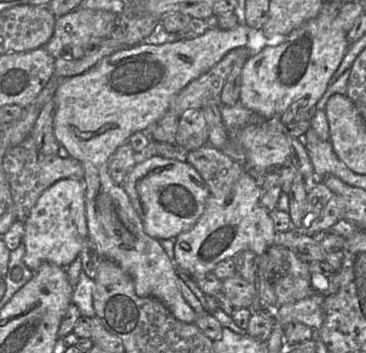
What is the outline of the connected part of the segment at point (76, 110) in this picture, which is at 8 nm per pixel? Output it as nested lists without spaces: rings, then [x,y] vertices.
[[[240,23],[231,30],[211,28],[192,39],[161,44],[140,43],[103,57],[82,74],[62,78],[53,96],[55,102],[54,135],[69,155],[79,160],[84,166],[88,237],[96,244],[104,259],[113,260],[132,277],[135,292],[139,297],[159,299],[175,318],[186,323],[194,323],[197,313],[183,297],[178,287],[175,264],[168,257],[160,242],[146,234],[129,196],[124,188],[111,178],[108,165],[116,149],[129,141],[132,134],[137,131],[147,133],[147,129],[164,116],[176,94],[191,81],[206,73],[229,51],[246,47],[252,38],[253,32],[249,27]]]

